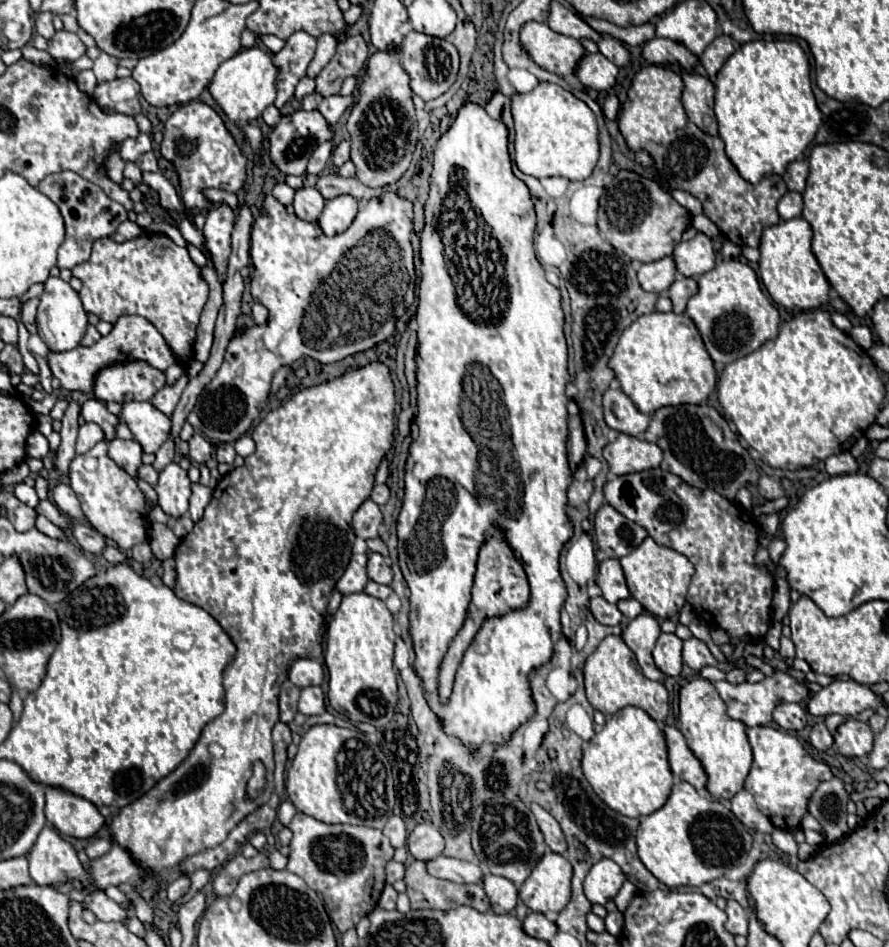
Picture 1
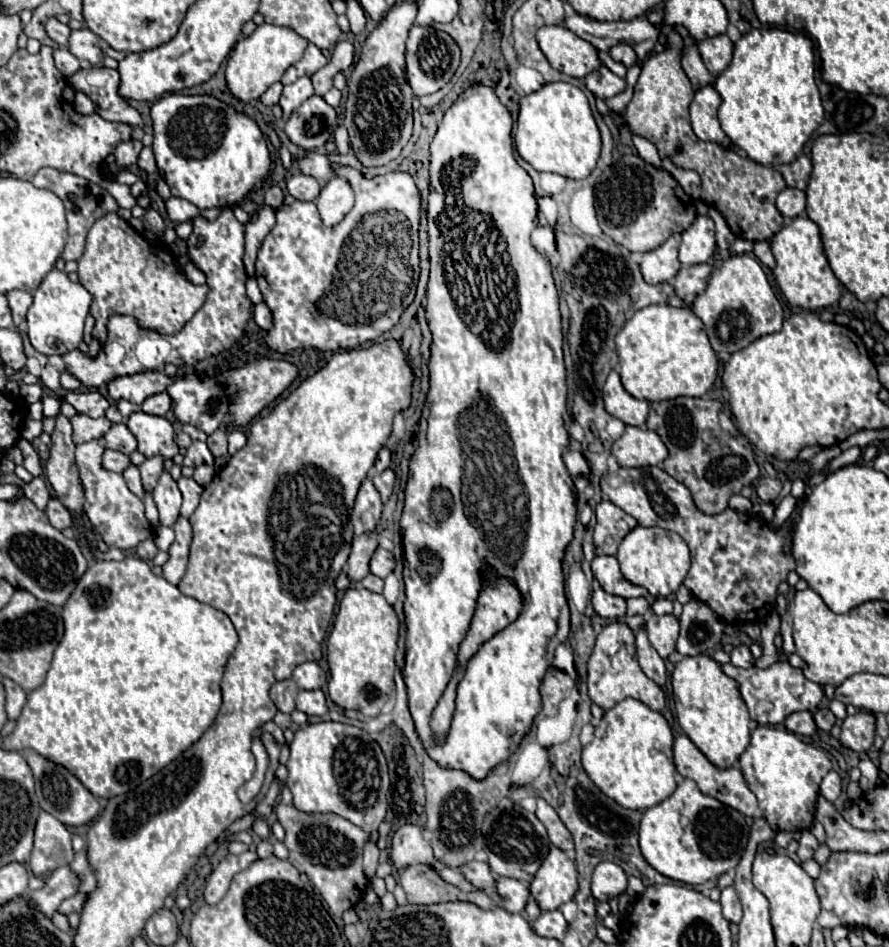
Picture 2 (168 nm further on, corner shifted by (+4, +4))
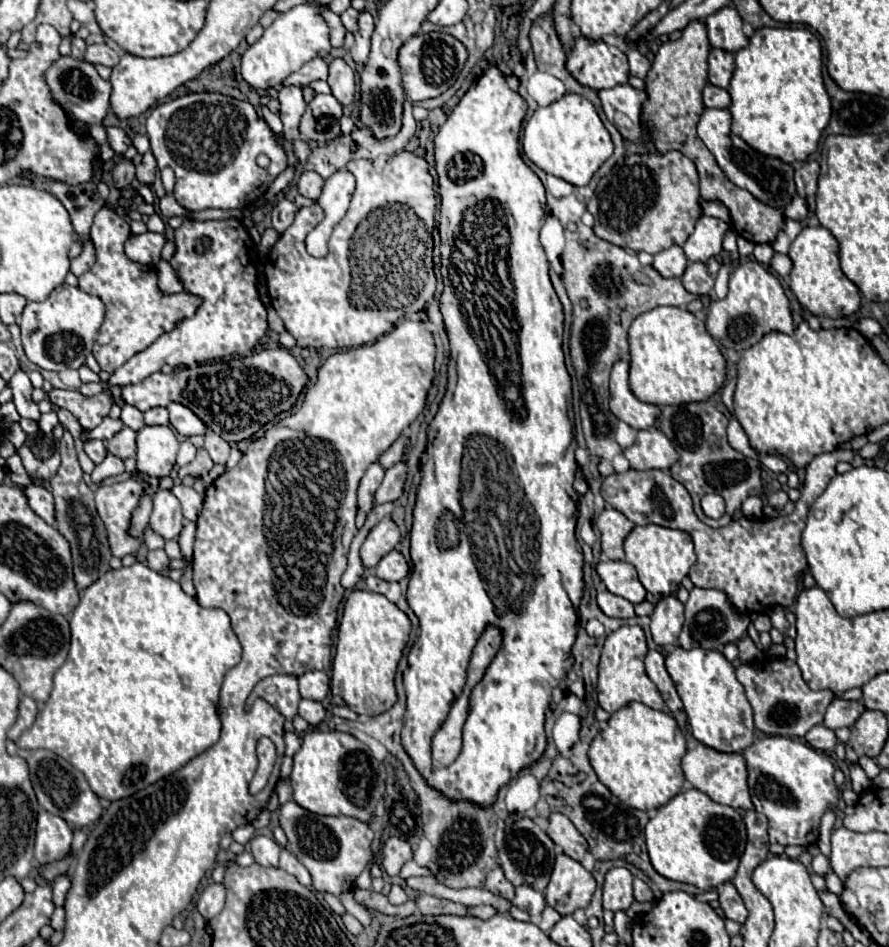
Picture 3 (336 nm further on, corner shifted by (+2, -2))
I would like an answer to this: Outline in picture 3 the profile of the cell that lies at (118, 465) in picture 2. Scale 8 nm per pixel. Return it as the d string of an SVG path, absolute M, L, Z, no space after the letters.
M97 439L85 441L85 443L83 443L83 449L85 449L85 453L91 457L93 463L101 463L101 461L103 461L103 455L107 453L103 441L97 441Z

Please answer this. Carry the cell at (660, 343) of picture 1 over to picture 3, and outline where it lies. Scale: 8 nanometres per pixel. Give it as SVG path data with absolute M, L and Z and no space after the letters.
M655 307L641 313L629 329L631 371L629 383L635 397L653 405L681 405L707 401L723 387L725 357L703 321L681 307Z

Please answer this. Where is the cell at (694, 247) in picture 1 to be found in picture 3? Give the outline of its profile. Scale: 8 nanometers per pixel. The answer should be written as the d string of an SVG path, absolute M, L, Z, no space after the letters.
M701 215L695 223L695 231L689 235L689 239L683 245L683 251L687 253L689 261L707 261L711 257L717 257L723 251L723 237L731 229L729 223Z

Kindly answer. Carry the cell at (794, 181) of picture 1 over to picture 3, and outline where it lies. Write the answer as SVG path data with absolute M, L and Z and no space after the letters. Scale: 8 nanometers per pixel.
M815 159L805 161L805 163L795 171L797 193L799 193L803 199L815 199L817 177L819 177L819 163L817 163Z

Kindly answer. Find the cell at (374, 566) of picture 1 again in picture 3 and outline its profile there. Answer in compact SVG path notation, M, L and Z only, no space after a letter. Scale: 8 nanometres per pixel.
M391 551L377 563L373 573L385 581L401 581L409 575L409 565L399 551Z

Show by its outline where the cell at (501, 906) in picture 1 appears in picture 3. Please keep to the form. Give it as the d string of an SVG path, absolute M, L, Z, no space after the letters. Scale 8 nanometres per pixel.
M519 885L519 887L515 889L515 899L513 899L511 903L513 903L515 907L527 911L527 913L533 915L533 917L539 917L541 911L543 911L545 905L547 905L543 893L535 891L535 889L529 887L529 885Z

